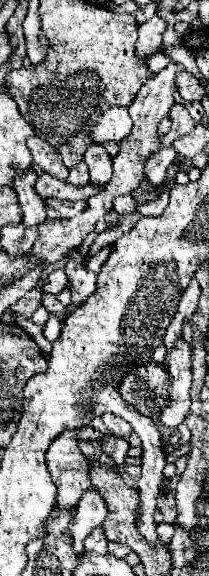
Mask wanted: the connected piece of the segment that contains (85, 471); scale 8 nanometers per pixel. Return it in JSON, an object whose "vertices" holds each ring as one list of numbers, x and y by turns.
{"vertices":[[64,431,46,451,48,471,58,487,58,507,72,511,78,499,92,489,90,461,78,447,78,431]]}

